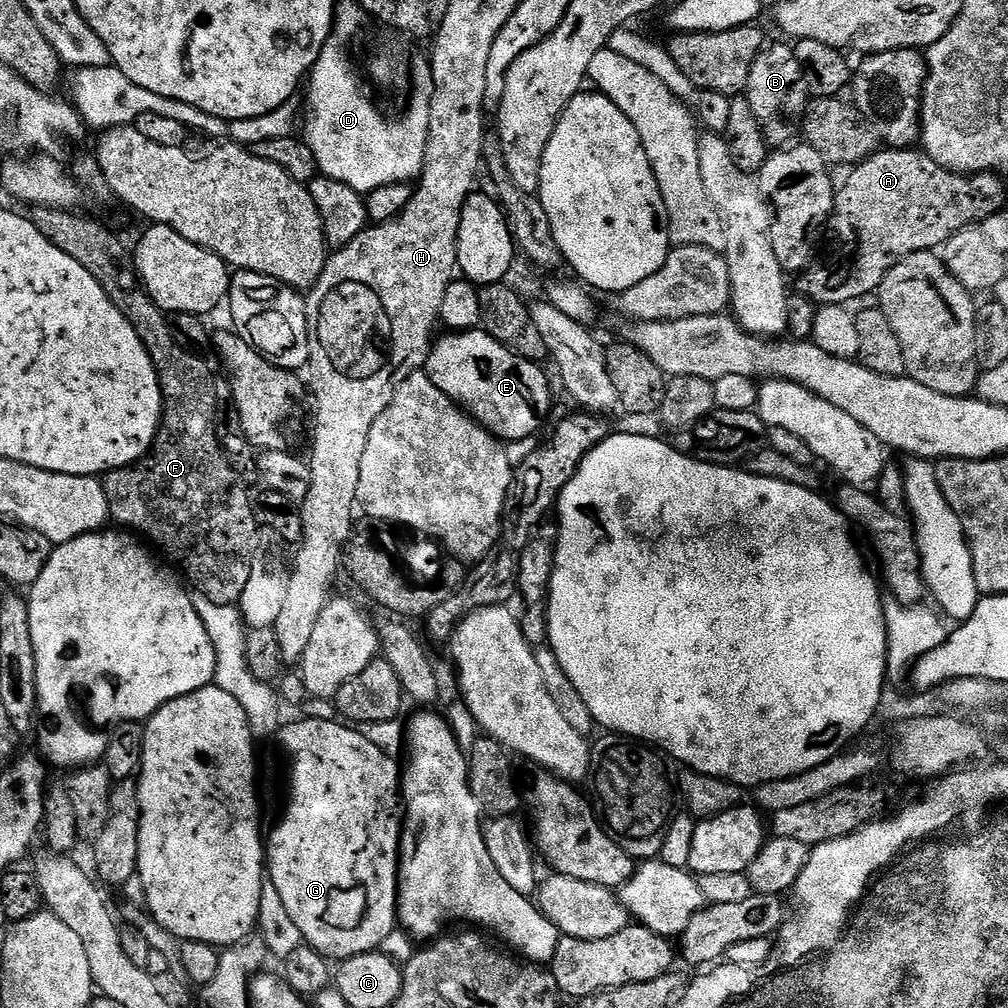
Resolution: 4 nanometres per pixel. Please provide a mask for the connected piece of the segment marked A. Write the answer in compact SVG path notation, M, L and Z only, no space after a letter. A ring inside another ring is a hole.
M885 147L876 150L867 160L861 161L849 171L844 185L839 185L834 196L830 217L830 232L836 241L832 253L825 260L817 259L803 273L804 285L798 288L799 295L810 298L817 306L825 304L851 305L851 300L860 300L879 289L886 274L902 258L915 252L931 252L943 249L944 244L958 230L988 219L1005 207L1004 184L994 172L961 174L943 168L923 150Z

